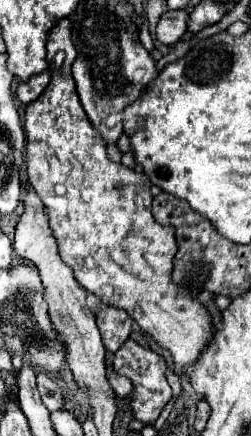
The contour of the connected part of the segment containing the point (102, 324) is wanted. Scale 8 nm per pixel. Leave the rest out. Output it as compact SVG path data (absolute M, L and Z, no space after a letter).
M106 306L96 314L96 324L102 332L102 344L108 352L116 352L132 332L132 318L116 306Z

